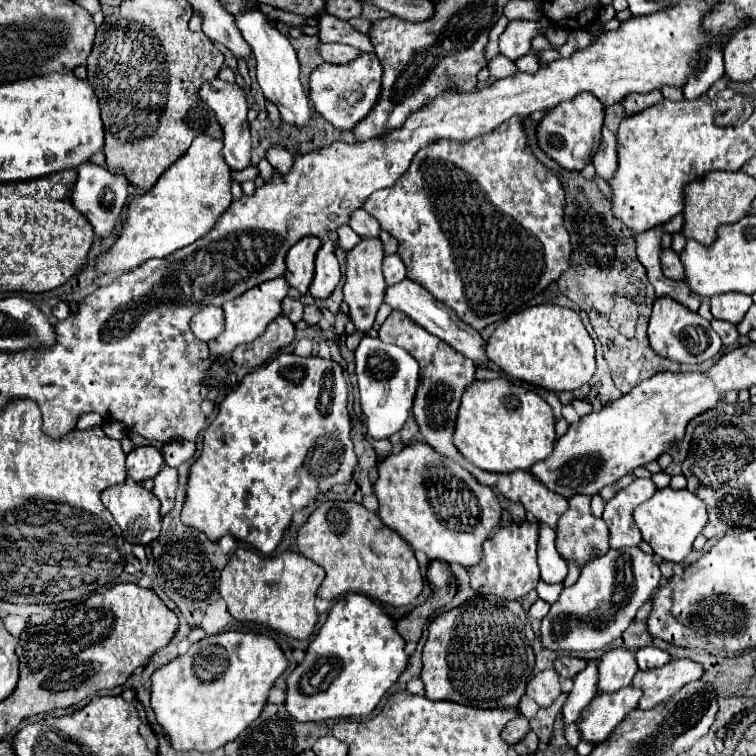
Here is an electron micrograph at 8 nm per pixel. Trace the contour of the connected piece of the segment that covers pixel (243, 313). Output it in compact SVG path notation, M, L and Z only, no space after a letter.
M279 277L279 279L265 281L261 285L255 285L255 289L249 289L247 293L243 293L233 301L225 301L223 303L225 331L217 339L208 342L211 355L227 355L237 345L255 341L265 331L265 327L281 313L281 301L287 297L287 291L289 291L289 283L283 277Z

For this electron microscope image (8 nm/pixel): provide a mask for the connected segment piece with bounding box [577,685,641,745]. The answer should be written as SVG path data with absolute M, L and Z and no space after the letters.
M627 685L627 689L619 689L619 693L597 695L577 719L581 739L593 745L607 741L607 737L625 719L625 715L637 707L639 697L639 689L631 685Z

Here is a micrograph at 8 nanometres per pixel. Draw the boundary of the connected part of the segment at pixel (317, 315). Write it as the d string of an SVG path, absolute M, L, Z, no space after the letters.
M307 305L303 319L305 319L309 325L319 325L319 321L321 321L321 307L319 307L319 305Z

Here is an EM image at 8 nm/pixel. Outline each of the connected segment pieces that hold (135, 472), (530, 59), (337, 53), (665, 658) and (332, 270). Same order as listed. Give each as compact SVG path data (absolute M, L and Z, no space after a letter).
M145 445L145 447L135 447L127 459L127 475L133 481L145 481L145 479L153 479L159 469L163 467L163 455L159 449L155 449L153 445Z
M529 51L527 55L519 57L519 59L515 61L515 65L517 65L517 69L523 71L523 73L535 73L535 71L539 71L539 67L541 67L535 51Z
M321 43L319 47L321 57L327 63L349 63L355 57L359 57L359 49L351 47L351 45L341 45L341 43Z
M641 647L635 651L635 661L639 669L653 669L653 667L663 667L665 663L671 661L671 655L657 649L657 647Z
M325 241L315 259L315 277L311 281L309 293L315 299L327 299L341 279L341 265L335 257L335 243Z

